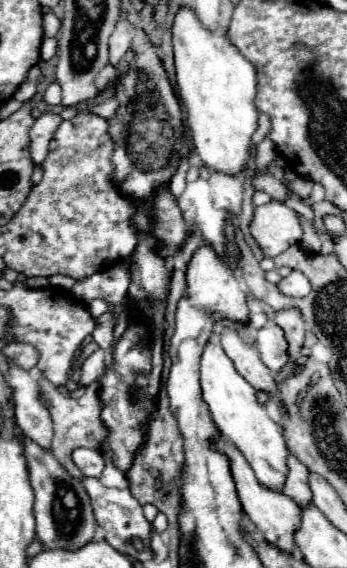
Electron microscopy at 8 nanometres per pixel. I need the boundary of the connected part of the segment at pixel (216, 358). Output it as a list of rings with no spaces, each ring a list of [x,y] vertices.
[[[208,340],[208,344],[204,346],[204,354],[200,360],[200,388],[202,388],[202,400],[208,404],[216,428],[230,442],[234,442],[236,448],[244,454],[258,482],[268,488],[282,490],[288,472],[286,468],[288,450],[282,436],[282,426],[270,420],[266,408],[256,402],[256,390],[244,376],[238,374],[234,362],[226,356],[218,340]]]

